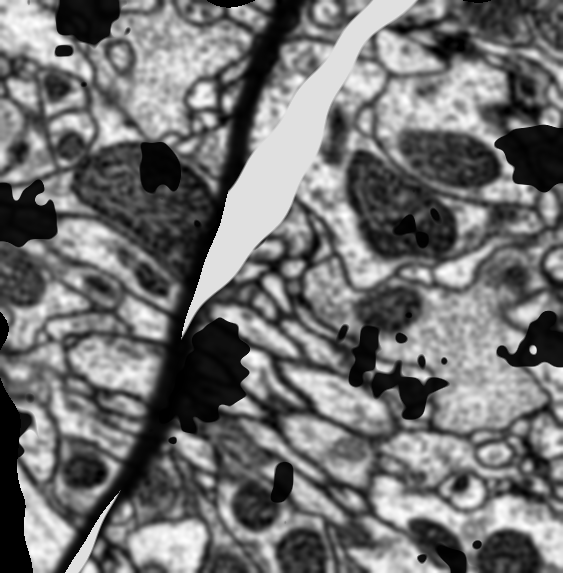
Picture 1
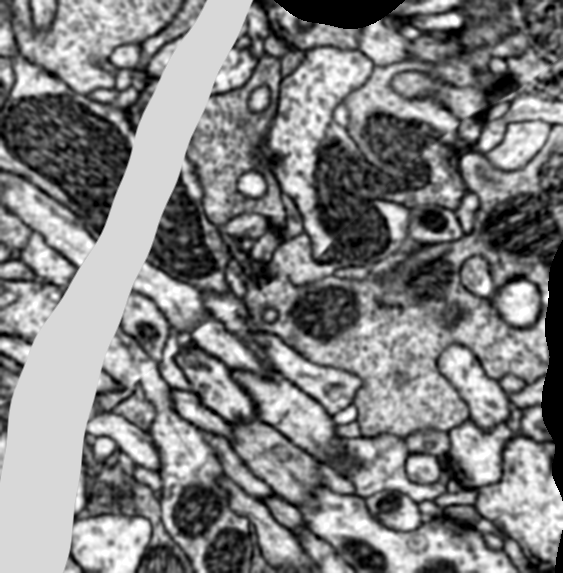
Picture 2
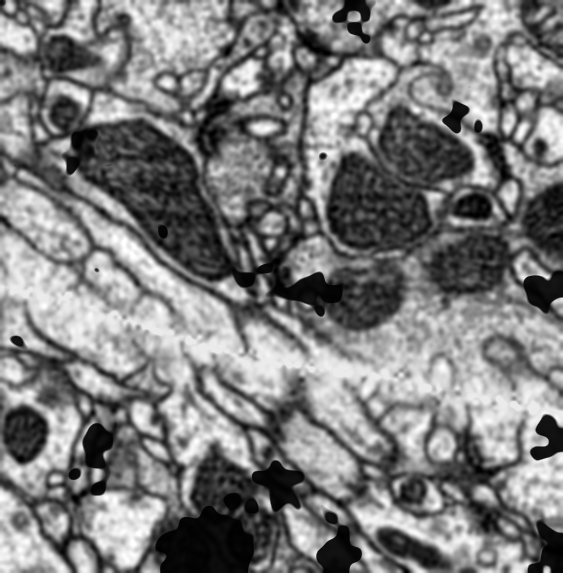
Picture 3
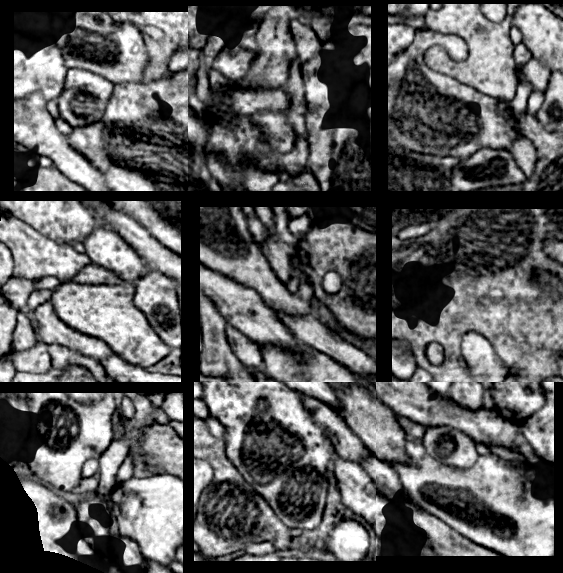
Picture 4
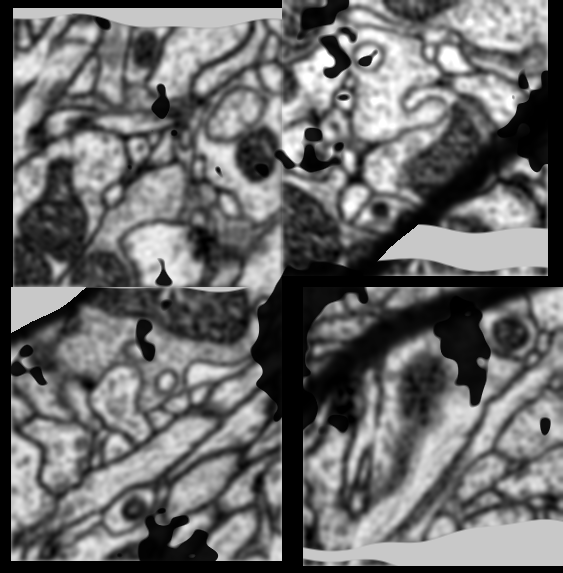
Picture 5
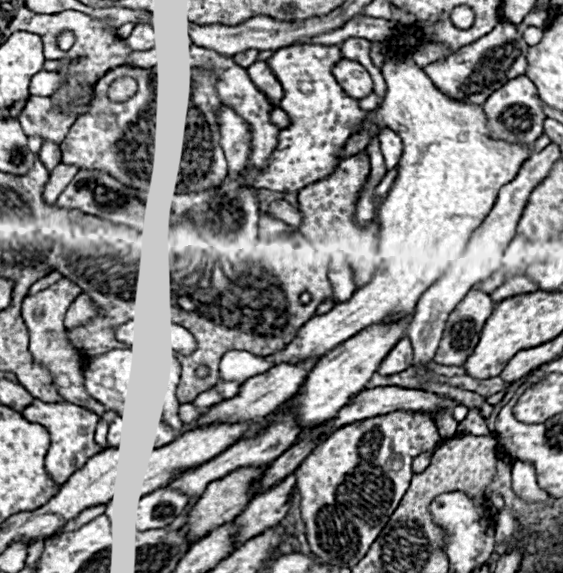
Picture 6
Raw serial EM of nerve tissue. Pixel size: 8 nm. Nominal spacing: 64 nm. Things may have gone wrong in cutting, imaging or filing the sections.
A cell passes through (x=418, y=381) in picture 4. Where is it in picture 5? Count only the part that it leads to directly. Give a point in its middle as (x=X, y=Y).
(x=179, y=404)

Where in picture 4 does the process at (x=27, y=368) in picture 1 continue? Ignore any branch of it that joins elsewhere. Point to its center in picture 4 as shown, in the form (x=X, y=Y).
(x=50, y=330)

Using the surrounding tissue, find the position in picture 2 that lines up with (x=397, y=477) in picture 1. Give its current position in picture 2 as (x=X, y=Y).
(x=321, y=486)

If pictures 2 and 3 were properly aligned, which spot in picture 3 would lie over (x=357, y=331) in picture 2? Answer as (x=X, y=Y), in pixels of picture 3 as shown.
(x=394, y=315)

